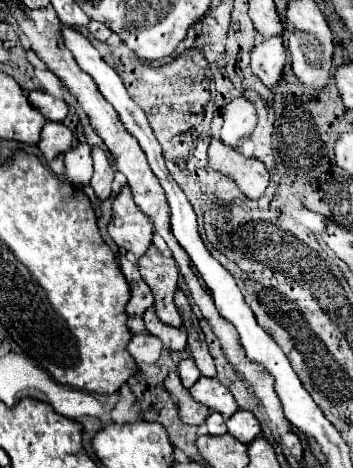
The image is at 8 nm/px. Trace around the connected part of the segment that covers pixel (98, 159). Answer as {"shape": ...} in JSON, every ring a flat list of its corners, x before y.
{"shape":[[93,147,93,161,95,161,95,173,91,179,91,187,93,187,95,195,99,197,99,201,105,201,111,195,113,169,111,169,103,149,99,149,99,147]]}

